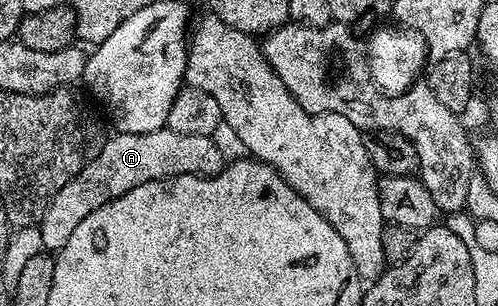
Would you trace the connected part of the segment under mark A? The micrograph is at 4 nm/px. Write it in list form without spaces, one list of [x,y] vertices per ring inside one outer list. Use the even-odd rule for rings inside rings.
[[[168,128],[142,134],[118,134],[106,137],[103,148],[95,160],[91,160],[74,176],[51,200],[51,204],[41,215],[39,229],[43,236],[45,250],[56,252],[71,240],[71,232],[79,228],[79,223],[91,216],[95,208],[103,208],[111,200],[131,192],[139,184],[151,180],[163,180],[171,176],[199,176],[210,178],[225,169],[227,158],[217,147],[218,139],[213,136],[183,136]]]

